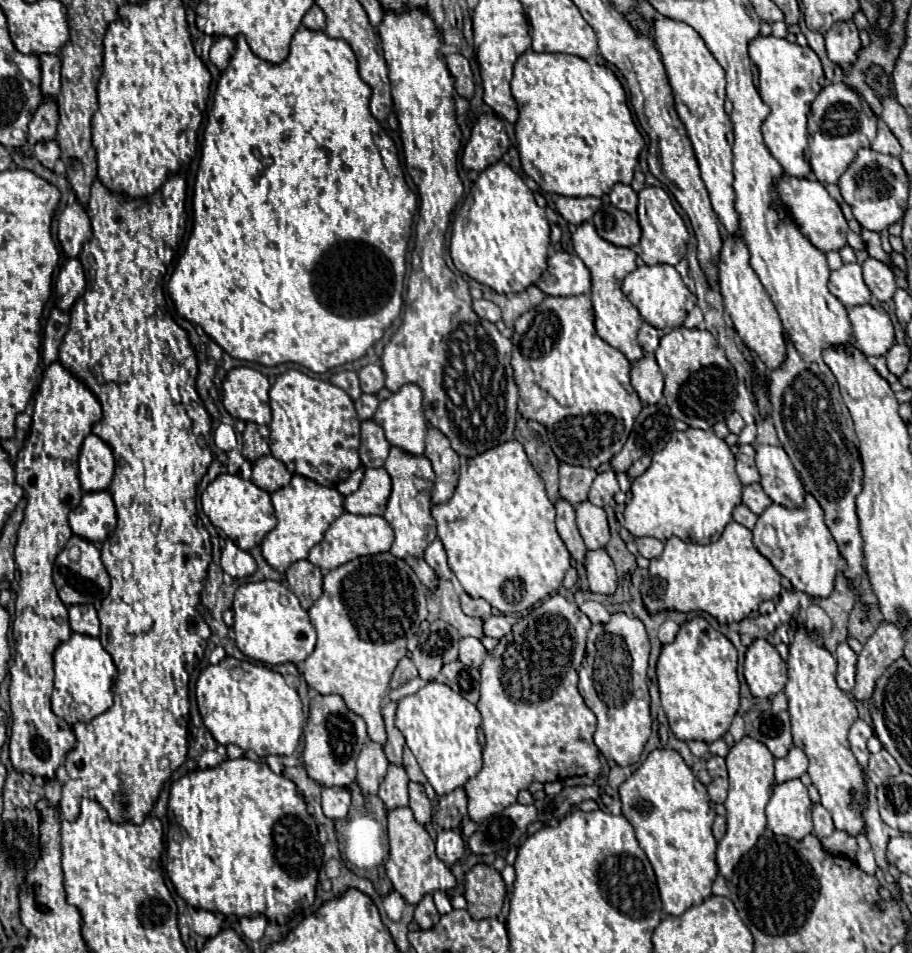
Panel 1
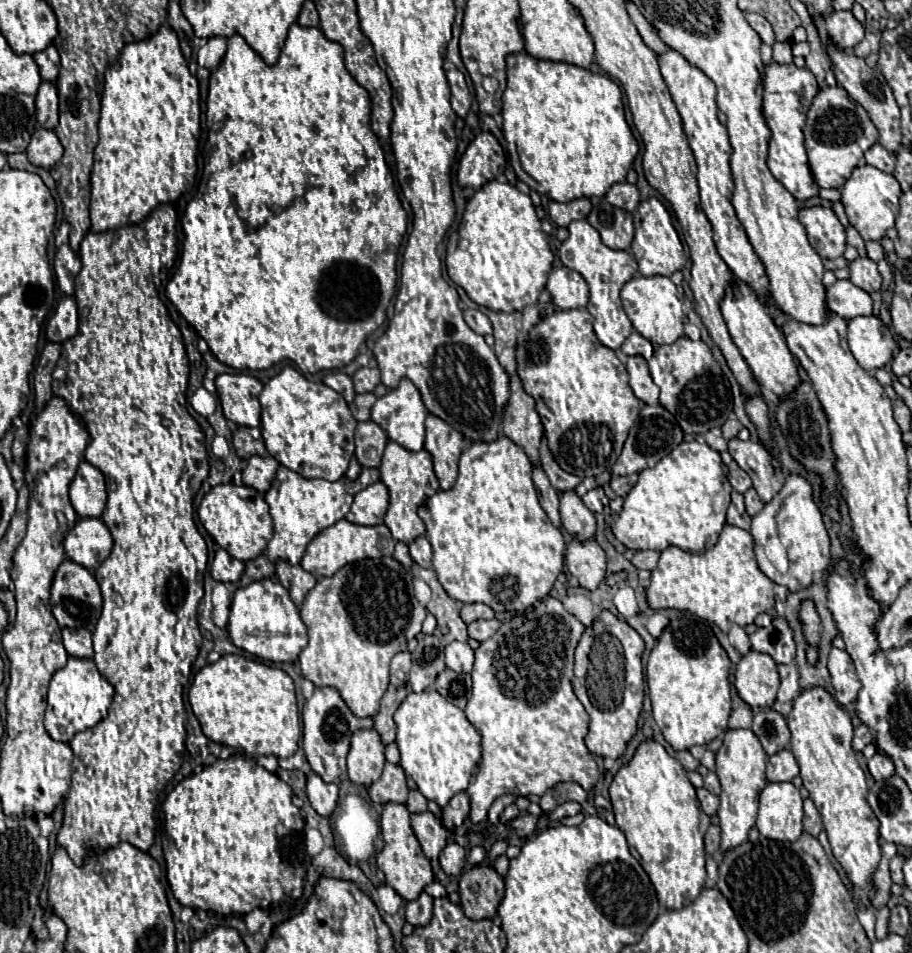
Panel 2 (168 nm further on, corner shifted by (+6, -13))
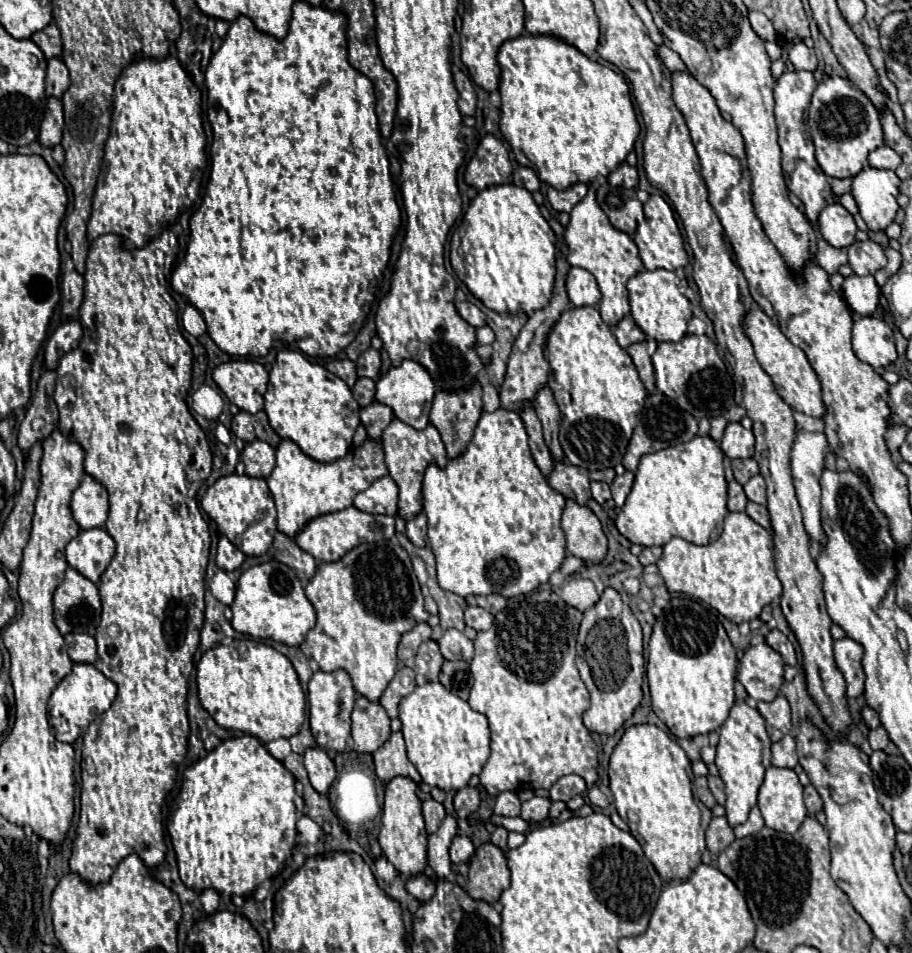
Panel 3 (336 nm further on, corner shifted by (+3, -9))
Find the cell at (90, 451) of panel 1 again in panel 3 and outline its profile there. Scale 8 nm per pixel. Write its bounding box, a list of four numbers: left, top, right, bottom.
[71,475,109,529]

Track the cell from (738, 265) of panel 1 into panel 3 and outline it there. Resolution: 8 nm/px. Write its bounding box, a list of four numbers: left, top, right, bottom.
[745,311,825,417]

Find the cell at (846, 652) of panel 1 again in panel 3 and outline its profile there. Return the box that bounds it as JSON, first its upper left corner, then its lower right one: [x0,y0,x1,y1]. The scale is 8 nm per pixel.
[833,637,865,697]

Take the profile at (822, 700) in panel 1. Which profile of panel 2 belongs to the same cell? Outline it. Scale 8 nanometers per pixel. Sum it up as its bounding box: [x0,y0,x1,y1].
[786,685,880,905]

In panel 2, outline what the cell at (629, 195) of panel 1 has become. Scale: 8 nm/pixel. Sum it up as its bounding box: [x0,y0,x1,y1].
[606,183,640,213]

